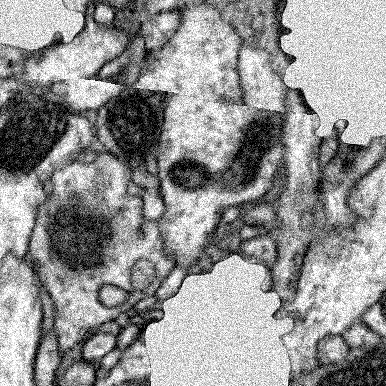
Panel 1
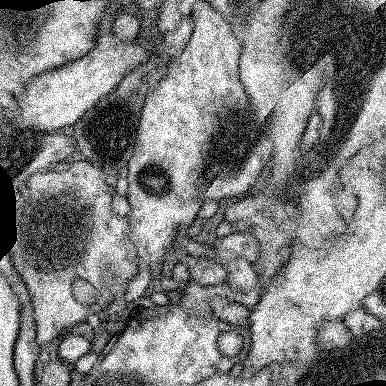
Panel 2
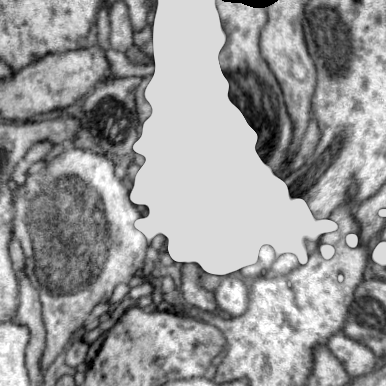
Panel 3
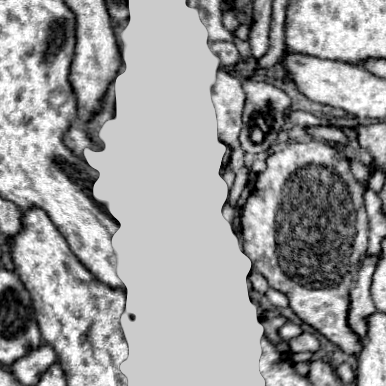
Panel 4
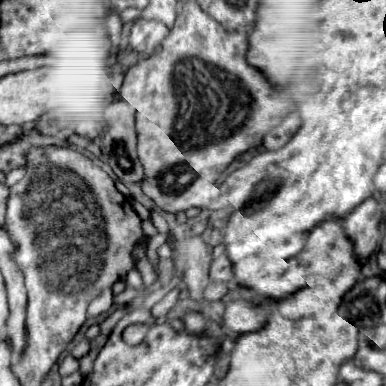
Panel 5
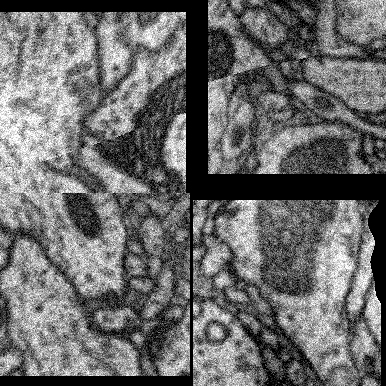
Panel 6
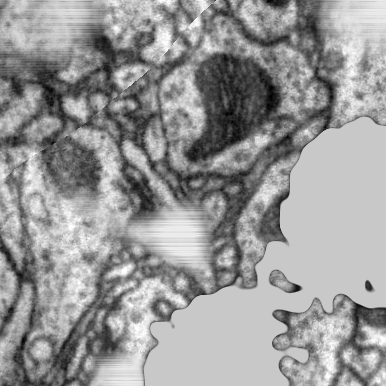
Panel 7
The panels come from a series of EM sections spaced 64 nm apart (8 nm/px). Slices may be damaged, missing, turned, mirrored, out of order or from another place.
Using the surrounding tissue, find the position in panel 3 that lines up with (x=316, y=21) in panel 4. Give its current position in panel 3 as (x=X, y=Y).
(x=68, y=15)

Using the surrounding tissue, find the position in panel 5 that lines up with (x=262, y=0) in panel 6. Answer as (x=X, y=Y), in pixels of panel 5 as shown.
(x=147, y=13)

